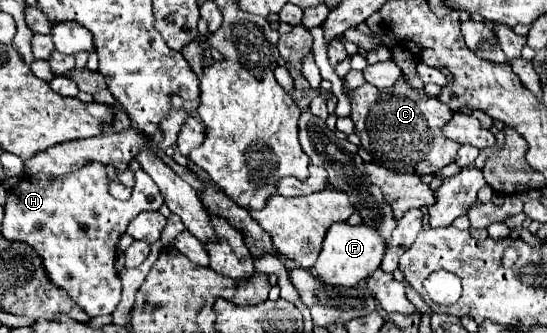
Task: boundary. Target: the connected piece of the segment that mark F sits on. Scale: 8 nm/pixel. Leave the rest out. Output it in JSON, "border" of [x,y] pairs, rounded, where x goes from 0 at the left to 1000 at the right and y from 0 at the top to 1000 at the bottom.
{"border":[[[611,670],[603,694],[596,700],[581,784],[574,790],[574,826],[596,856],[647,862],[695,802],[702,760],[706,760],[706,736],[687,688],[669,682],[669,676]]]}

